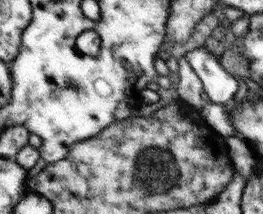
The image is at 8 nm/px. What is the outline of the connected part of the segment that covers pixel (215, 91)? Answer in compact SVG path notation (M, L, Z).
M205 46L195 48L185 54L187 62L202 80L204 91L208 94L210 102L228 106L234 100L239 83L231 73L221 67L217 57Z

